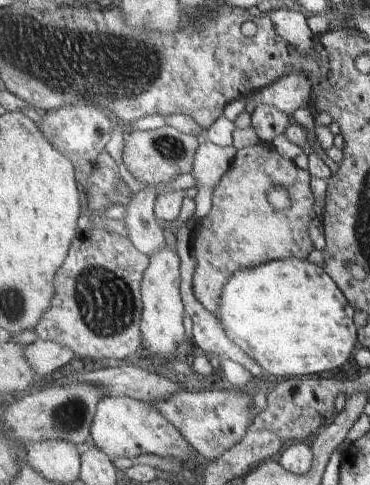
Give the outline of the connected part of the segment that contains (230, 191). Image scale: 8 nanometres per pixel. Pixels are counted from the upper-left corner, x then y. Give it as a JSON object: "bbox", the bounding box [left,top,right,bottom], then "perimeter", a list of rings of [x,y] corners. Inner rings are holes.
{"bbox":[193,143,320,315],"perimeter":[[[259,143],[246,149],[237,150],[236,157],[226,172],[216,191],[213,193],[213,208],[206,218],[200,221],[193,234],[194,252],[196,252],[196,270],[194,270],[193,290],[196,298],[215,315],[220,310],[222,292],[230,278],[240,270],[256,268],[260,264],[268,264],[274,260],[299,257],[308,258],[314,250],[314,238],[310,238],[310,226],[314,226],[314,218],[320,219],[316,212],[316,194],[311,187],[312,174],[296,166],[294,160],[280,156],[278,150],[270,143]],[[280,185],[289,195],[288,208],[276,208],[270,202],[270,190]]]}

